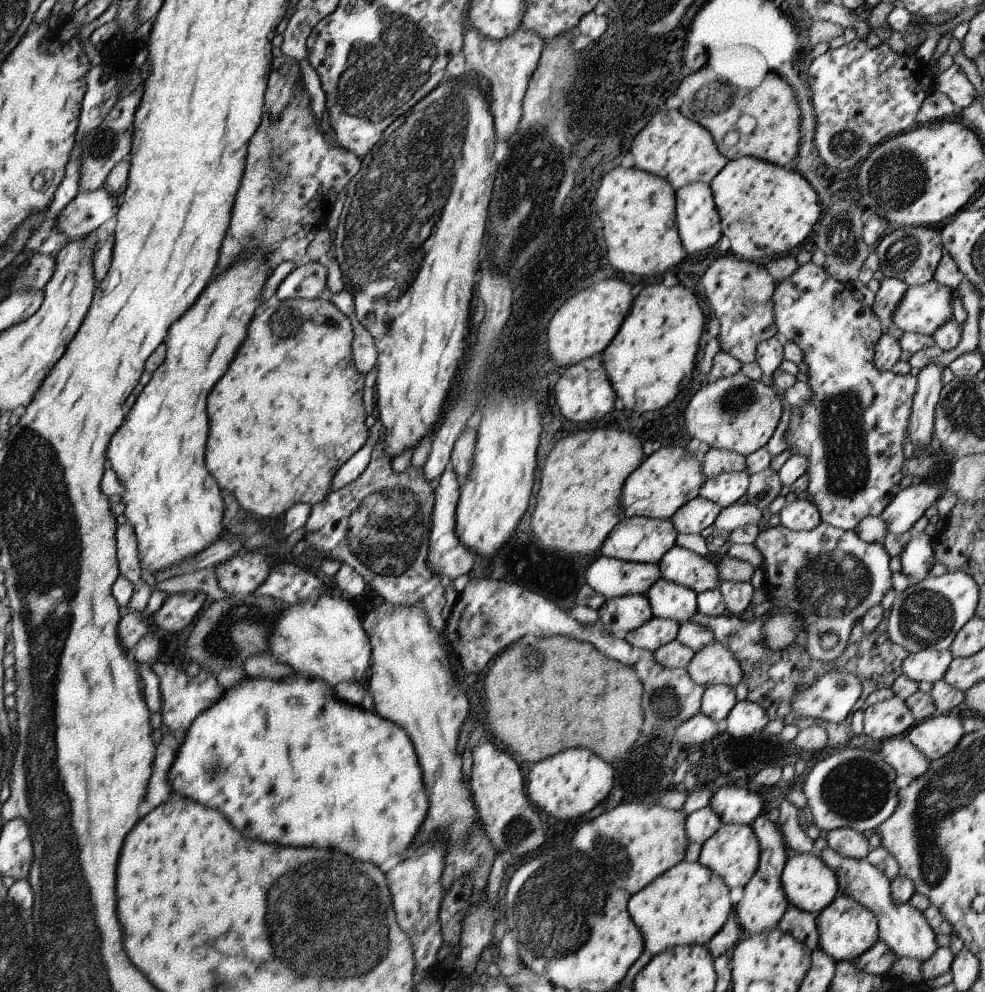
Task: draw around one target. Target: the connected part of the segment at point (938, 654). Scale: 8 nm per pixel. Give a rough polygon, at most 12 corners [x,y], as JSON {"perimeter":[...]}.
{"perimeter":[[924,648],[906,656],[901,668],[918,684],[936,683],[952,660],[949,649]]}

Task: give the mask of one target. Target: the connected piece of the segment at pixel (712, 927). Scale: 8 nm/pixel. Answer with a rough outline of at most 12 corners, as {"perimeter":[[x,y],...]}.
{"perimeter":[[680,862],[628,902],[652,957],[707,945],[734,909],[724,880]]}

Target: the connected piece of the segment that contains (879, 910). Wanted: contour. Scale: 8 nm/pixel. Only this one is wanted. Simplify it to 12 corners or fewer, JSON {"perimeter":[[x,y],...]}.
{"perimeter":[[824,848],[837,895],[874,913],[898,959],[939,946],[923,912],[892,901],[891,880],[866,860]]}

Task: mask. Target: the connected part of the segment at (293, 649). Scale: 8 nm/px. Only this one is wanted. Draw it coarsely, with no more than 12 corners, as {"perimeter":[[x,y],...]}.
{"perimeter":[[354,606],[285,607],[269,653],[332,688],[364,680],[371,642]]}

